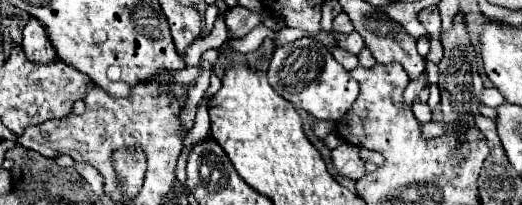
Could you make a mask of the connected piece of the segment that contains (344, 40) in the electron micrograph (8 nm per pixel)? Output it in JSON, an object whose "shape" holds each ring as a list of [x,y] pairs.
{"shape":[[[355,30],[351,34],[337,34],[337,32],[333,32],[333,38],[337,38],[337,46],[349,50],[351,54],[359,54],[361,48],[365,46],[363,38]]]}

